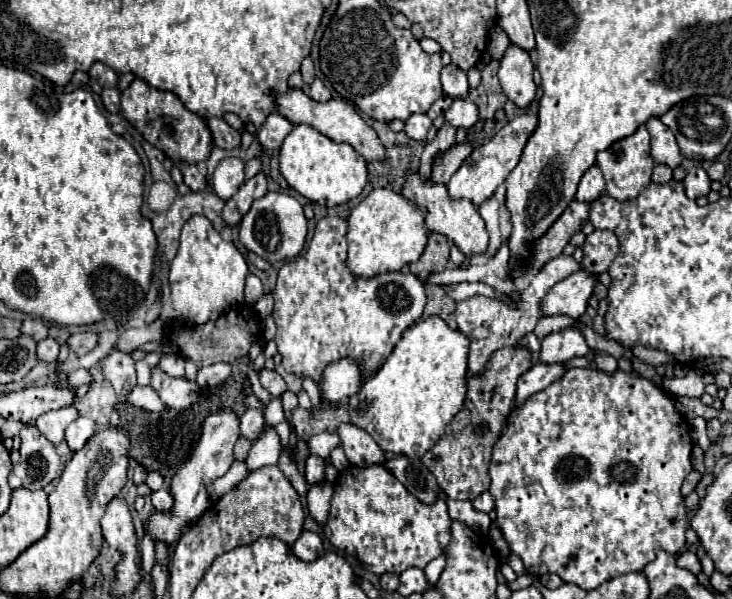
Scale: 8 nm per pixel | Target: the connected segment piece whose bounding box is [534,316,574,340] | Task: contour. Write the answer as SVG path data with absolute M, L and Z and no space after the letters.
M542 316L536 330L534 330L534 334L542 340L544 336L548 336L552 332L560 332L560 330L564 330L572 324L574 324L574 320L568 318L568 316Z

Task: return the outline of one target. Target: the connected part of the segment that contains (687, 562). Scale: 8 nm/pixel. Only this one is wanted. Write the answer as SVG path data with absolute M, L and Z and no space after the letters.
M684 550L684 552L680 552L680 554L676 556L676 564L678 564L678 566L684 566L684 568L690 570L692 574L698 574L698 572L702 570L698 556L696 556L694 552L688 552L688 550Z

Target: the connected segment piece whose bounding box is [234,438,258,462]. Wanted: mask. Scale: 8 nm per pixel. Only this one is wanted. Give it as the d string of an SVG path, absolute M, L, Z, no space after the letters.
M238 438L238 442L236 442L236 446L234 446L234 458L236 460L246 460L246 456L248 456L248 452L250 452L250 448L254 446L254 442L256 442L258 438L254 438L254 440L248 440L248 438Z

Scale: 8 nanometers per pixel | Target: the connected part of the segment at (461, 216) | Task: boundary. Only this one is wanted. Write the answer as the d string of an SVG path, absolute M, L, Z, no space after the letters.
M410 170L406 174L406 182L402 186L402 194L410 200L414 200L418 206L428 210L426 216L426 228L430 232L440 232L444 234L450 242L454 242L462 254L480 254L486 250L488 246L488 234L484 228L484 220L480 218L476 206L468 200L454 200L448 194L448 186L446 184L434 184L432 180L422 180L420 172Z

